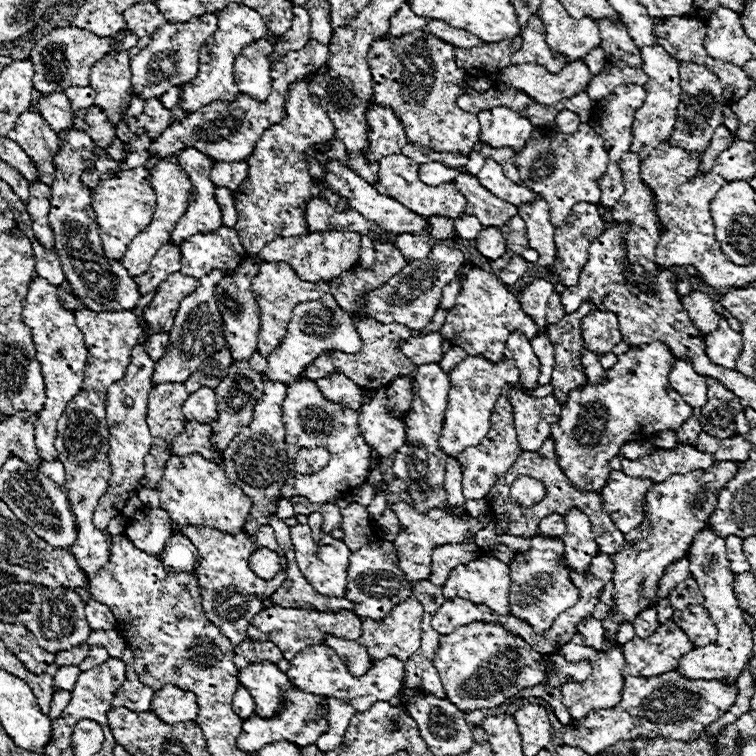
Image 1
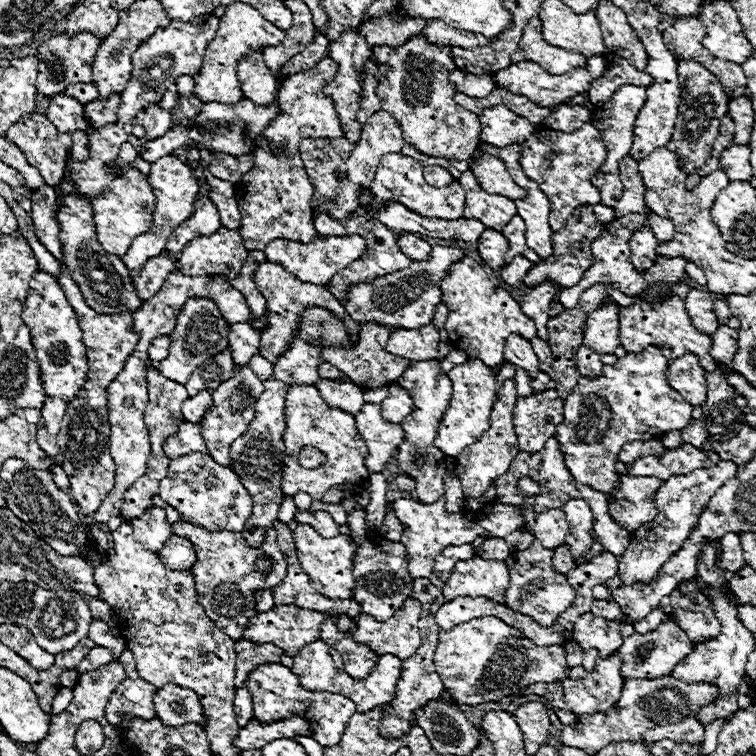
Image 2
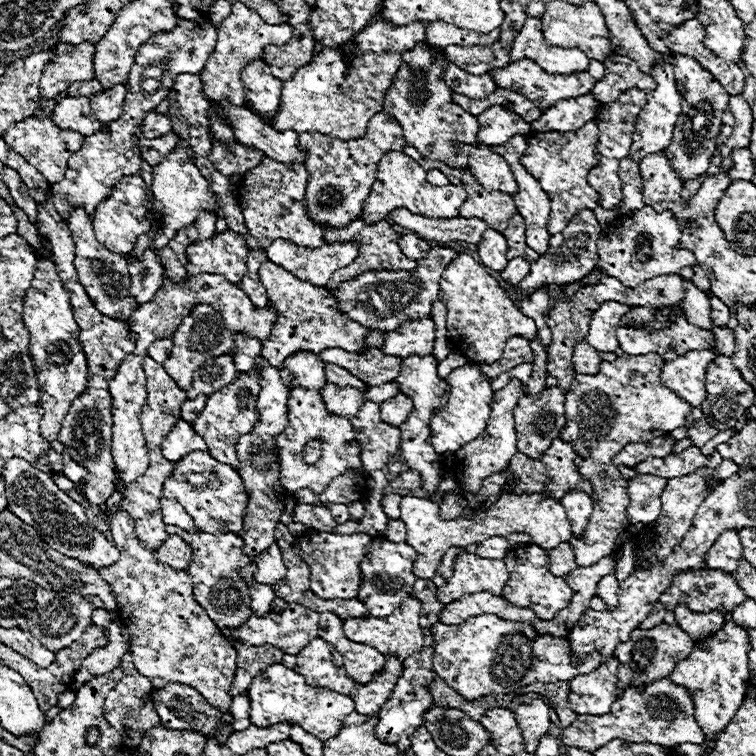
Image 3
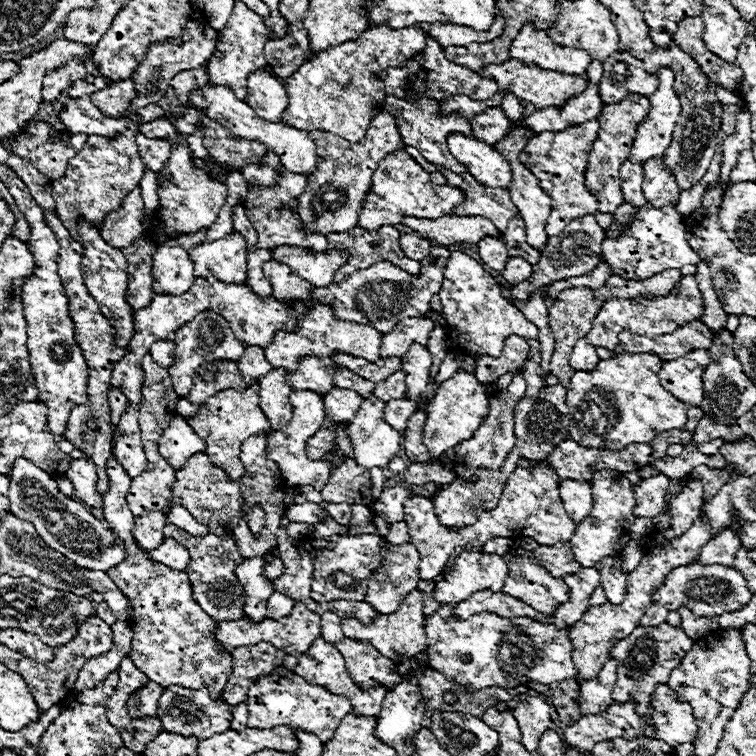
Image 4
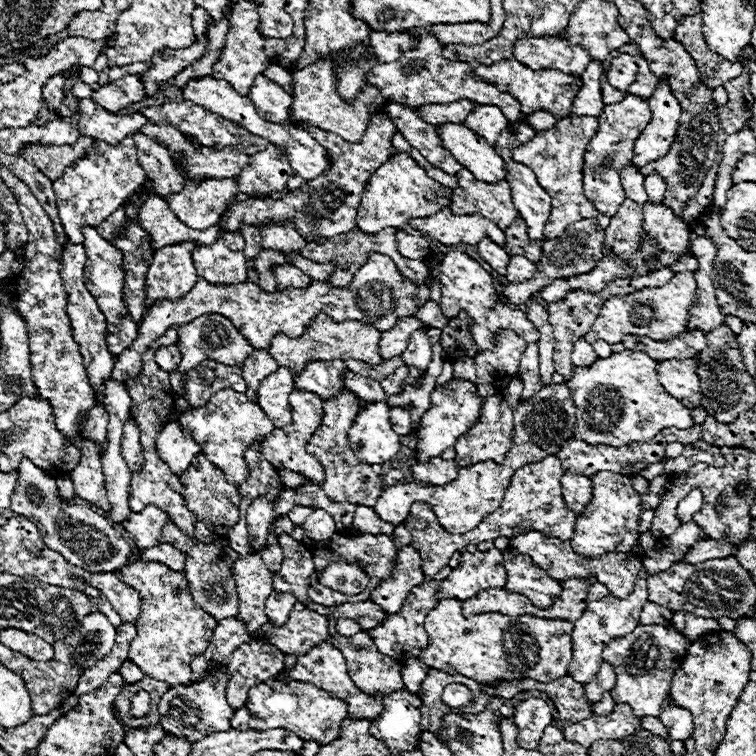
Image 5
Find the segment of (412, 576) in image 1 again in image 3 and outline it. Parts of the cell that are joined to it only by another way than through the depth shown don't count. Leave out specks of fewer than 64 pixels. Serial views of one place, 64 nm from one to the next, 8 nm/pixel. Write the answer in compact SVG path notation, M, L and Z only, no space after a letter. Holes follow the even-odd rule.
M504 492L490 510L480 512L474 518L458 516L456 520L440 518L440 502L430 502L426 498L416 498L416 496L404 496L400 500L400 520L406 524L406 542L416 550L416 562L412 566L412 574L416 578L432 578L438 570L440 558L444 558L444 552L448 548L452 546L464 548L464 546L480 544L490 536L508 536L512 532L526 532L532 536L534 544L546 550L556 548L558 544L568 542L572 538L572 528L566 518L564 506L560 502L554 502L552 498L546 498L544 494L510 496Z

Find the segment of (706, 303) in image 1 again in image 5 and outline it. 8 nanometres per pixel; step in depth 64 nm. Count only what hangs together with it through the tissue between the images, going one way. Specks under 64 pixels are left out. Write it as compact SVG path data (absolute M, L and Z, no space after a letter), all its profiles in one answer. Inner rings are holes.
M680 272L674 276L674 280L668 282L664 288L644 288L640 292L628 294L628 296L612 296L602 306L596 322L592 324L590 332L584 336L588 344L596 340L604 340L608 344L618 344L622 336L636 334L636 336L648 336L652 340L664 340L668 336L676 336L676 332L682 332L686 328L686 322L690 318L690 308L696 304L696 280L692 272Z

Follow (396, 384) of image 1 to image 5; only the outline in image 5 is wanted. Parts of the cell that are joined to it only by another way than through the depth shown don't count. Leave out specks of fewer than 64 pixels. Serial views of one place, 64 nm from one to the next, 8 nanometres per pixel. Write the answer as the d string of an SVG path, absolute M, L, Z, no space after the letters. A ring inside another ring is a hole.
M390 406L390 424L398 436L408 436L412 432L410 426L410 410L400 406Z

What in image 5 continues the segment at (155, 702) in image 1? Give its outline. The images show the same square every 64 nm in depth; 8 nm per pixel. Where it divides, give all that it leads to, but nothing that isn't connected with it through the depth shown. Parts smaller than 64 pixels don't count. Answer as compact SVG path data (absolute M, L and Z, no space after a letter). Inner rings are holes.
M218 672L216 676L210 676L194 686L170 686L168 692L164 692L164 696L158 702L162 728L166 732L172 732L174 736L184 736L186 740L192 742L202 740L212 732L228 730L234 710L226 702L226 682L228 682L228 674Z

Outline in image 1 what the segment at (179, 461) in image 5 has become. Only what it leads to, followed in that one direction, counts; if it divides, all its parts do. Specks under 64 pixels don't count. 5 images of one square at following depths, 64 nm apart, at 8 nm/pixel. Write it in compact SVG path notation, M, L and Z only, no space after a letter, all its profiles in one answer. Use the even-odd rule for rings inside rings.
M188 422L188 428L172 442L170 452L176 454L200 454L214 464L222 464L218 450L212 446L212 426L200 422Z

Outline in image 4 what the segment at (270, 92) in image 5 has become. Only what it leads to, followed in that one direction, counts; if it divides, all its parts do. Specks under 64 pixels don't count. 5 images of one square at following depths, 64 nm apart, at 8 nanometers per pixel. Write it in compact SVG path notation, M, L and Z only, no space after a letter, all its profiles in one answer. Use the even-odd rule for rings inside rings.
M258 68L248 74L248 96L246 102L252 110L270 122L280 122L284 106L288 104L288 96L284 84L274 78L270 68Z

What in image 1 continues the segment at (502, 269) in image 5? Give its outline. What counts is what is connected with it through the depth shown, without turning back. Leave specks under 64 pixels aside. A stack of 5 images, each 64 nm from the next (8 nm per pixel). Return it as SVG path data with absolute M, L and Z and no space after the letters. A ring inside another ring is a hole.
M488 226L488 228L482 228L480 234L476 236L476 250L484 258L488 258L488 260L490 258L496 260L496 258L504 256L504 252L506 252L506 240L504 240L504 236L500 234L498 228Z

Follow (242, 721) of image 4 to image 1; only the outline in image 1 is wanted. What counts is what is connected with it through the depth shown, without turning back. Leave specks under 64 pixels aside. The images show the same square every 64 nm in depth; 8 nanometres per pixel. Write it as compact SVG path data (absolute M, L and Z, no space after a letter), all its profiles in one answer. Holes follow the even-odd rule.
M242 686L236 690L234 708L236 708L236 714L238 714L242 720L246 720L246 718L254 712L254 700L252 700L252 696L248 694L248 690L242 688Z

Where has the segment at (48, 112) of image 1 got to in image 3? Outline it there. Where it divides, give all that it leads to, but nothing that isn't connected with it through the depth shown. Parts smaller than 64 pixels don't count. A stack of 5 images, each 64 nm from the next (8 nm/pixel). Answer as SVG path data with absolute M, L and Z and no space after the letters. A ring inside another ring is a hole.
M72 96L56 98L56 108L50 118L52 122L58 124L60 130L80 132L82 136L106 128L106 124L100 124L96 116L92 116L88 98L72 98Z

